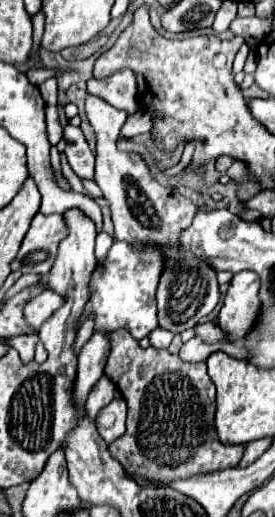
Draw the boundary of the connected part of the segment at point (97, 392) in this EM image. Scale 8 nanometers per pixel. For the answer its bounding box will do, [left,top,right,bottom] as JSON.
[85,375,115,419]

